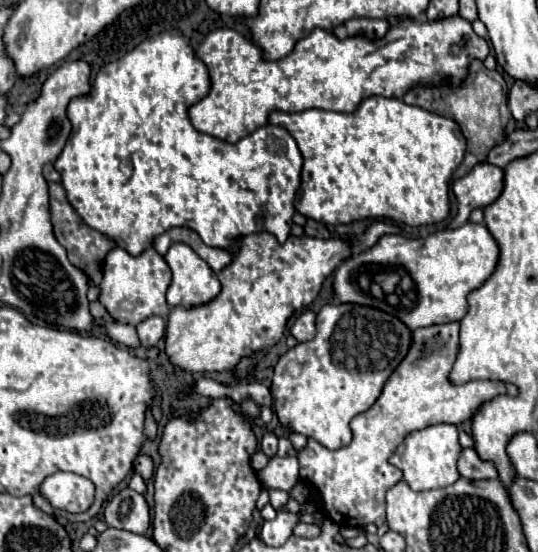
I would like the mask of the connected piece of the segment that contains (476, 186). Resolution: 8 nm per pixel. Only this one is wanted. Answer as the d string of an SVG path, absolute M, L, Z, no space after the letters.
M477 164L469 174L453 182L453 194L457 198L457 216L447 228L463 226L475 208L485 208L503 190L503 170L491 164Z

